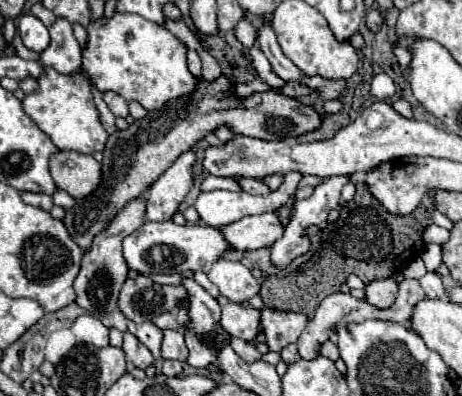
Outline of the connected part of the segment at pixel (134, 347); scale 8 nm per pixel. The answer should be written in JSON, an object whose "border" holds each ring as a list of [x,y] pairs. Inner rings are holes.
{"border":[[[131,332],[123,334],[123,352],[125,352],[127,360],[137,368],[147,368],[153,364],[151,352]]]}

